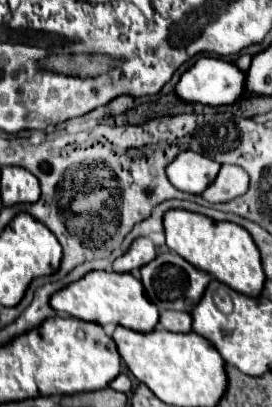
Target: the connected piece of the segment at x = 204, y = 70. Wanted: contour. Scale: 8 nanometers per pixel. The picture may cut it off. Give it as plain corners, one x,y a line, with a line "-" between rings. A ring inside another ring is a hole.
203,57
181,75
175,95
183,103
203,103
211,107
231,105
241,97
241,83
245,83
245,73
235,69
233,63

